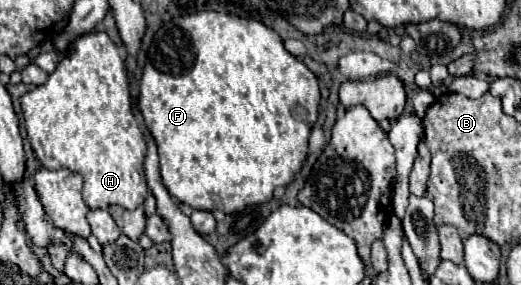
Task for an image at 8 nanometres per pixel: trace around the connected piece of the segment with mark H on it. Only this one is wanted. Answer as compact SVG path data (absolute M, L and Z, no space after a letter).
M106 32L82 34L66 60L56 66L54 74L50 74L42 86L22 96L22 114L30 146L40 164L48 170L68 168L80 174L84 180L84 200L90 210L108 210L108 206L134 210L144 202L148 196L142 166L146 158L146 140L136 116L132 114L132 98L128 92L124 60Z

